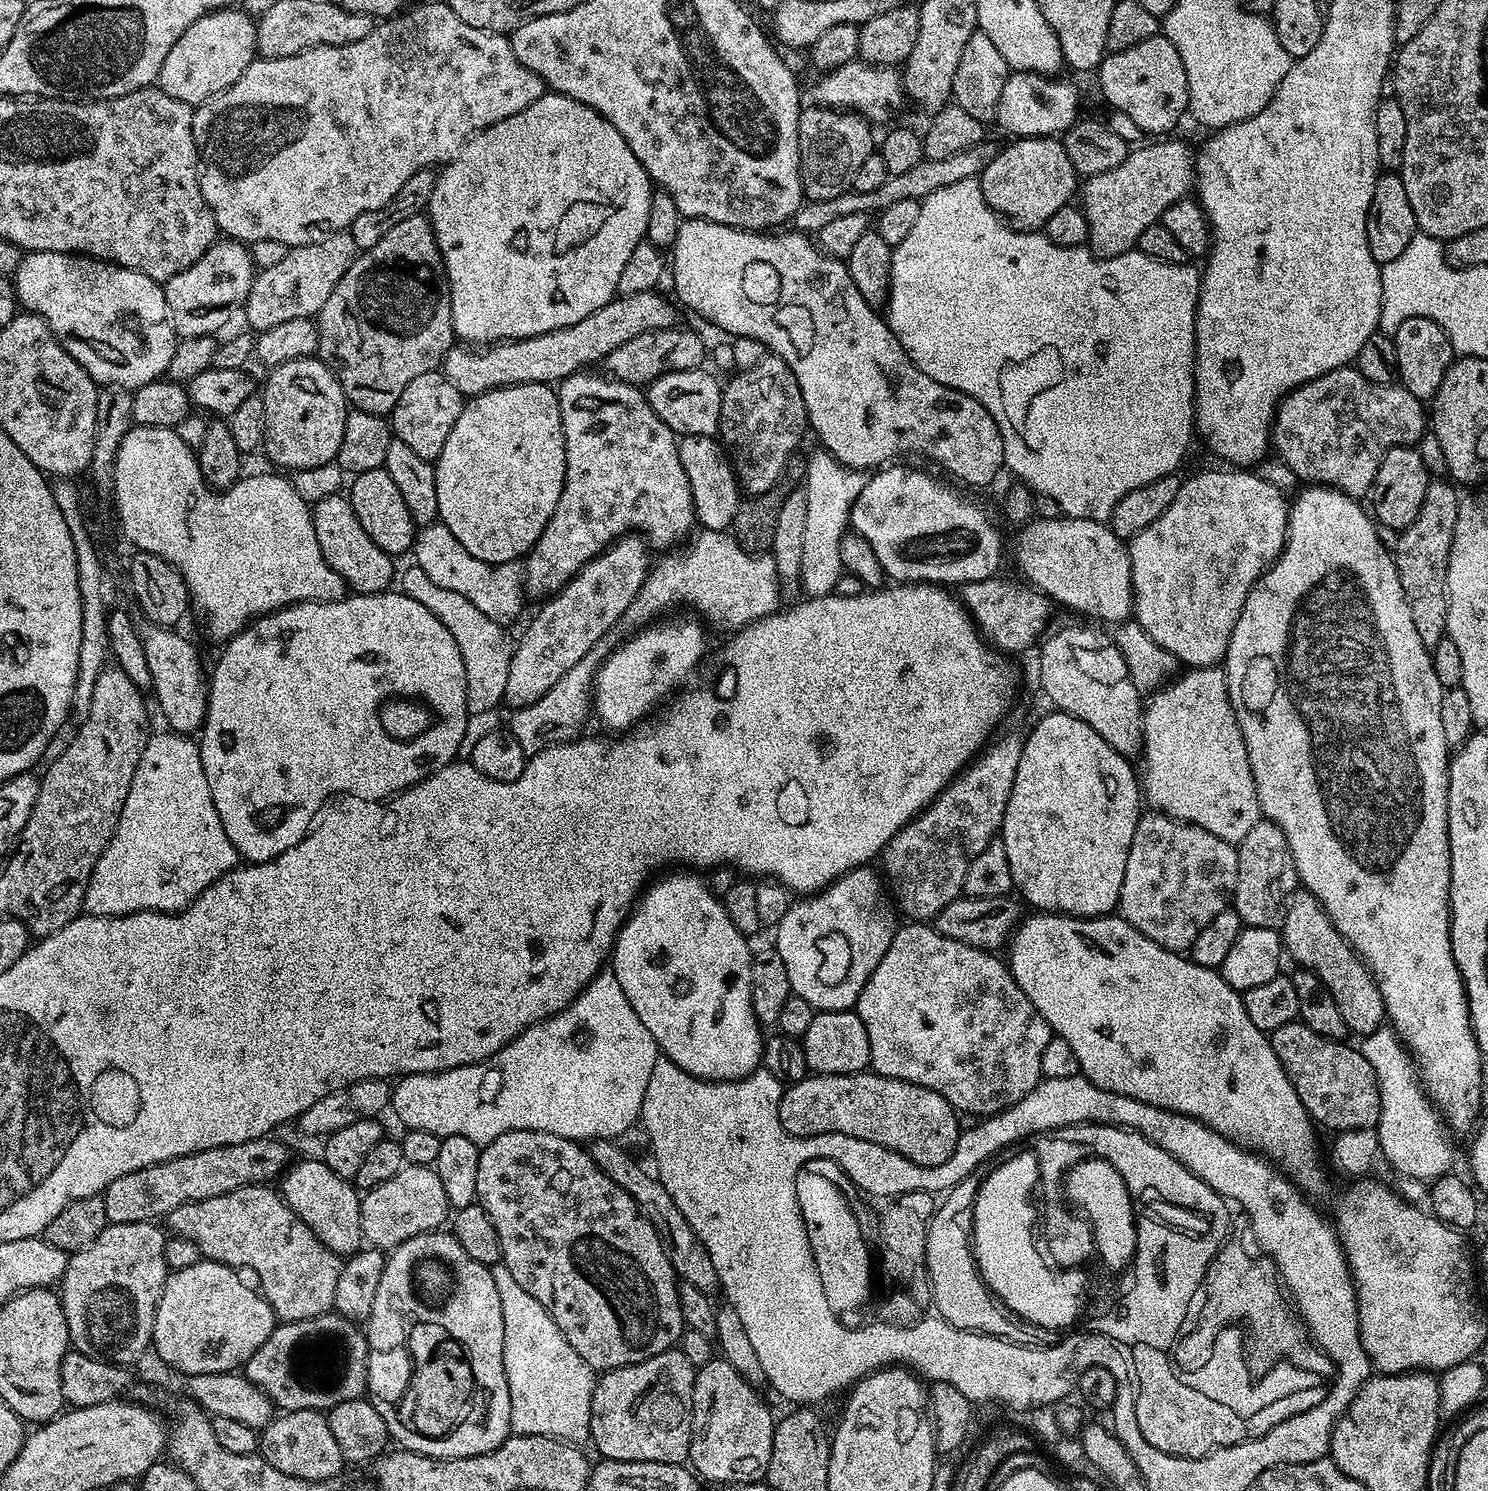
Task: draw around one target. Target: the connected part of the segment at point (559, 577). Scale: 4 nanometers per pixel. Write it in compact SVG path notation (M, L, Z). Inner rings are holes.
M581 370L575 376L567 376L558 385L566 446L564 489L552 520L526 556L524 586L529 597L548 598L559 592L585 564L616 543L621 536L640 533L655 547L657 544L668 550L679 545L676 544L679 540L687 541L698 524L690 478L682 466L677 433L670 431L666 422L654 414L648 405L647 395L637 385L624 384L607 375L588 374Z

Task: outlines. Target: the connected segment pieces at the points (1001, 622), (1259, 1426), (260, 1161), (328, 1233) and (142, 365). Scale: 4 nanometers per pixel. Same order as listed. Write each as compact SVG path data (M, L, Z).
M995 576L961 585L958 596L965 609L971 613L984 638L999 651L1013 654L1012 652L1028 649L1033 643L1034 646L1041 639L1047 631L1045 628L1054 606L1050 597L1039 589L1002 577Z
M1311 1387L1307 1390L1298 1390L1277 1402L1270 1402L1264 1412L1256 1414L1255 1419L1245 1422L1234 1416L1228 1408L1217 1407L1210 1403L1202 1394L1190 1390L1190 1396L1136 1396L1135 1420L1138 1422L1139 1432L1146 1442L1170 1453L1171 1456L1202 1457L1205 1450L1214 1444L1226 1444L1253 1440L1268 1434L1274 1426L1288 1421L1290 1417L1305 1413L1325 1400L1325 1387Z
M272 1136L211 1147L210 1150L180 1155L164 1163L132 1171L115 1179L102 1194L109 1223L125 1224L134 1221L153 1221L167 1216L178 1206L200 1201L245 1188L246 1185L268 1184L275 1181L291 1163L289 1148Z
M323 1159L300 1160L291 1165L279 1177L278 1191L285 1202L298 1214L310 1230L324 1245L341 1258L347 1258L361 1251L365 1243L362 1234L362 1214L360 1213L361 1193L354 1187L353 1181L344 1180L330 1166L326 1166Z
M30 252L21 259L20 264L16 267L14 283L19 307L25 313L42 317L48 324L48 329L55 334L56 341L92 375L92 379L96 381L97 385L135 390L161 379L167 373L170 358L174 358L176 353L178 337L175 328L172 327L172 317L168 315L168 303L164 297L163 287L157 281L146 278L146 274L122 268L118 264L110 264L107 260L97 260L91 256L82 256L71 252Z

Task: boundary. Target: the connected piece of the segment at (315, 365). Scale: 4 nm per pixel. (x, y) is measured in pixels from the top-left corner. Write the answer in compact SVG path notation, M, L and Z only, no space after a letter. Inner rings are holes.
M313 356L277 364L269 372L271 374L262 389L265 405L263 451L266 450L267 456L276 465L282 467L279 469L288 472L298 469L312 469L314 466L333 463L341 448L348 403L341 384L332 369L326 367L322 360Z

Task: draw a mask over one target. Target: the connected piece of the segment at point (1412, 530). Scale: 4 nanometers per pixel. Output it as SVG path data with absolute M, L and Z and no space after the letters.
M1444 478L1433 479L1426 490L1418 518L1397 535L1400 537L1396 540L1396 548L1394 544L1398 578L1408 599L1414 626L1418 626L1418 634L1429 650L1435 648L1439 640L1445 639L1448 630L1448 563L1462 499L1461 493L1456 491L1455 483Z

